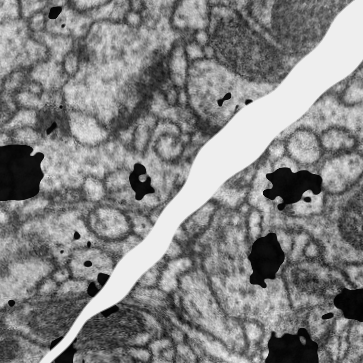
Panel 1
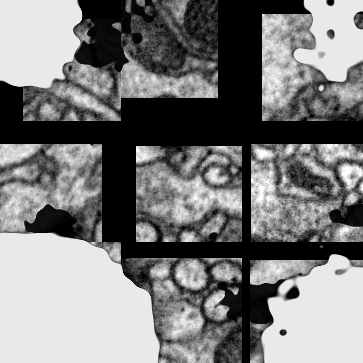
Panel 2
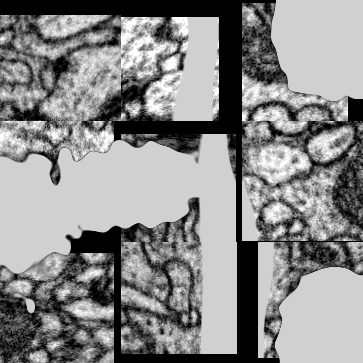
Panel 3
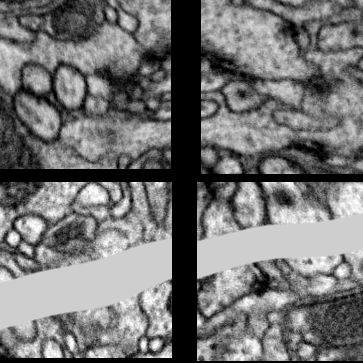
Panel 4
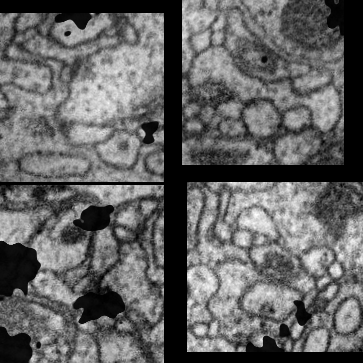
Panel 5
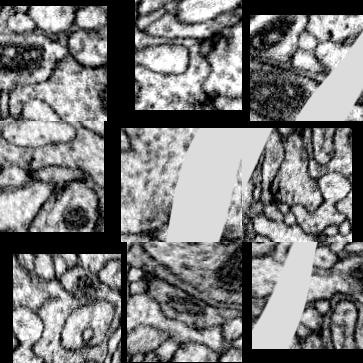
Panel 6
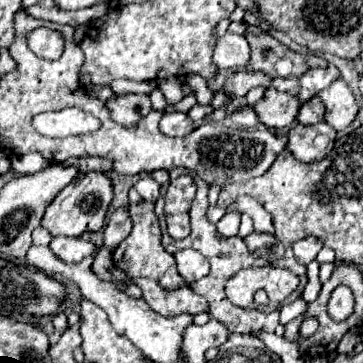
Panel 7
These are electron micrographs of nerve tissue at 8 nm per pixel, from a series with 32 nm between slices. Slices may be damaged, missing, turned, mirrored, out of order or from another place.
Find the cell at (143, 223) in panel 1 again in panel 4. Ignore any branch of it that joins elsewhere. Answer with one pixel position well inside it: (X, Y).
(249, 208)

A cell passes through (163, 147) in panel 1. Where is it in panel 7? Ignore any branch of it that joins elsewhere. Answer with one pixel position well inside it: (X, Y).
(176, 125)

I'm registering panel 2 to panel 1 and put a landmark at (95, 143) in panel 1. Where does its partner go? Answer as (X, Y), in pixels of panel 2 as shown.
(141, 163)

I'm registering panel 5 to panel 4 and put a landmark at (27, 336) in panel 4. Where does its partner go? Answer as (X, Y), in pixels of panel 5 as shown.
(343, 327)

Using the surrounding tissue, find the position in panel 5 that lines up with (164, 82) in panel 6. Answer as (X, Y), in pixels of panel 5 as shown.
(28, 101)

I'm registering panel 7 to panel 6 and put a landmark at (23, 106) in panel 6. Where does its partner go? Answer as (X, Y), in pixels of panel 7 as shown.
(231, 198)

